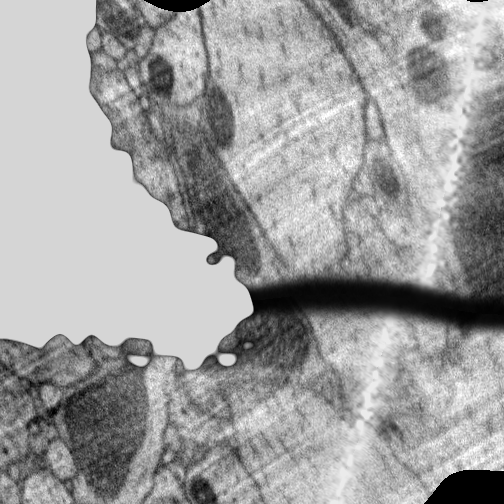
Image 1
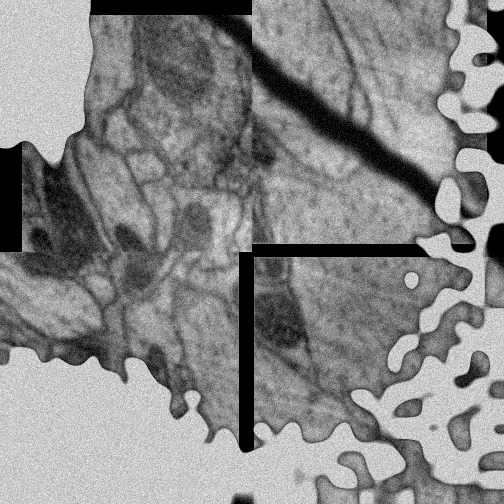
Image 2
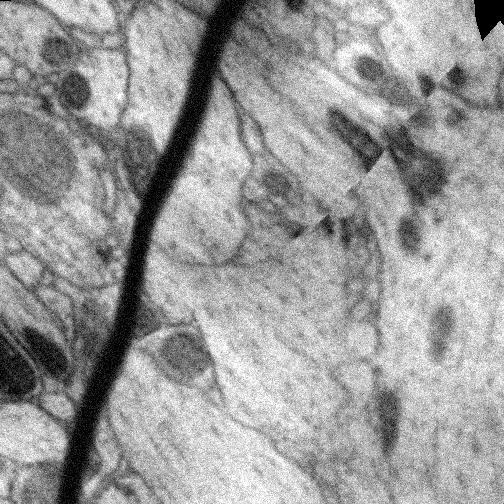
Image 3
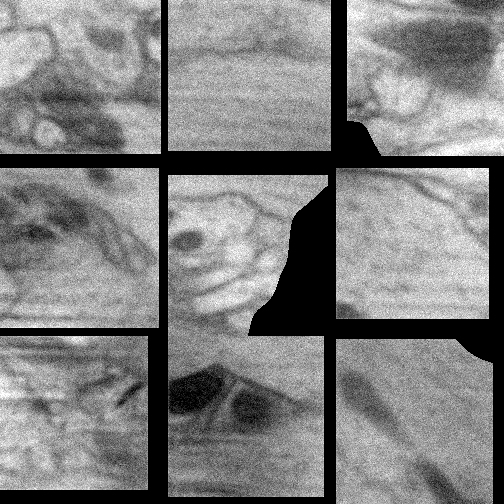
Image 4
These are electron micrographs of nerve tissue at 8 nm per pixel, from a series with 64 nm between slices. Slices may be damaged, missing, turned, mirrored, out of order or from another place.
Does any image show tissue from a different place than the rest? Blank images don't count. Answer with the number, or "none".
none

